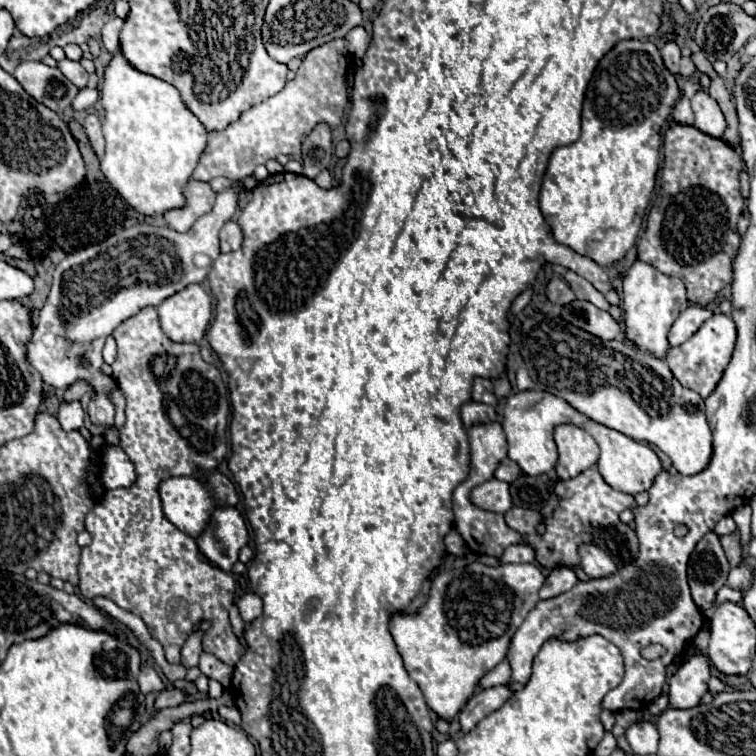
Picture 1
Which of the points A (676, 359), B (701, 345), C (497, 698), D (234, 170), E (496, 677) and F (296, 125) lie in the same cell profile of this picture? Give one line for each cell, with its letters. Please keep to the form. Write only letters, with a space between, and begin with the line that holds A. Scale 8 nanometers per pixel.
A B
C
D F
E

